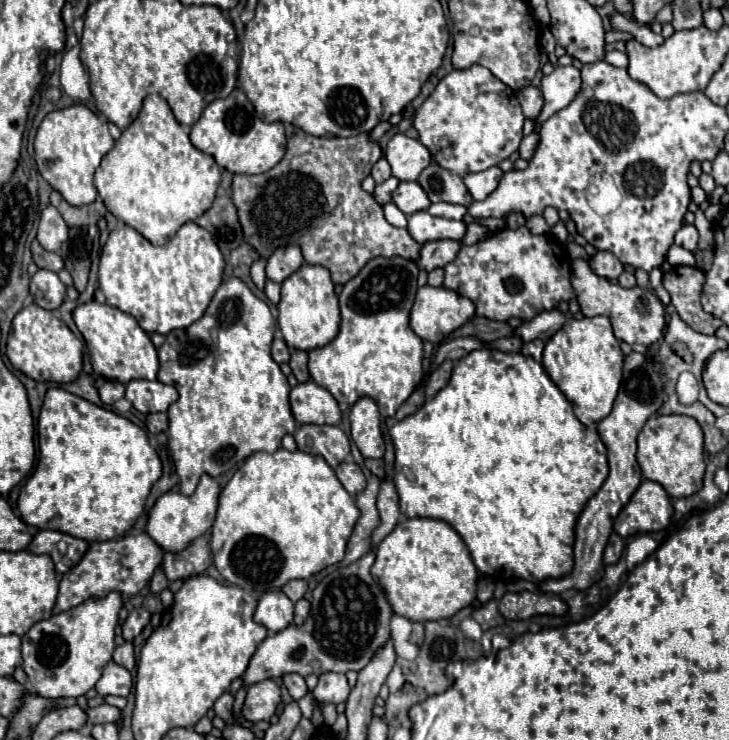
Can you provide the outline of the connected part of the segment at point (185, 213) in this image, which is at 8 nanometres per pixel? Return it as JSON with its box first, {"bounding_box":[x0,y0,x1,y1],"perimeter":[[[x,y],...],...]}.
{"bounding_box":[95,94,221,244],"perimeter":[[[149,94],[145,98],[139,116],[123,130],[121,138],[115,142],[113,150],[107,152],[107,156],[101,160],[101,166],[95,172],[95,186],[107,210],[115,218],[123,220],[127,226],[135,228],[139,234],[143,234],[151,244],[165,244],[177,234],[177,230],[185,222],[191,222],[199,218],[203,212],[207,212],[215,198],[219,182],[221,172],[213,156],[197,150],[189,142],[189,134],[175,120],[169,104],[159,94]]]}

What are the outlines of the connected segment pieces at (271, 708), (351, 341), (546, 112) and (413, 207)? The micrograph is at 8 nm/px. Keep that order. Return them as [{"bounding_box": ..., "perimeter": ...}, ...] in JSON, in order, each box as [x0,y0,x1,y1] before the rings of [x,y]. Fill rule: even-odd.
[{"bounding_box":[243,680,281,722],"perimeter":[[[263,680],[249,688],[243,704],[243,716],[251,722],[259,722],[259,720],[269,722],[279,702],[281,702],[279,686],[273,680]]]},{"bounding_box":[309,256,423,421],"perimeter":[[[401,256],[371,258],[359,270],[359,274],[343,286],[339,294],[339,306],[341,306],[339,334],[327,346],[309,352],[309,372],[313,382],[327,388],[337,402],[355,404],[363,396],[373,398],[379,406],[382,421],[395,416],[397,408],[413,394],[413,390],[423,378],[423,340],[409,326],[409,312],[419,288],[417,274],[419,266],[415,260],[407,260]]]},{"bounding_box":[535,66,581,133],"perimeter":[[[557,66],[551,74],[543,76],[541,80],[541,92],[545,98],[545,106],[541,110],[541,116],[537,117],[535,132],[539,133],[541,124],[551,114],[561,110],[575,98],[575,92],[579,92],[581,74],[575,66]]]},{"bounding_box":[393,182,431,216],"perimeter":[[[399,182],[397,190],[393,192],[393,202],[407,216],[411,216],[419,210],[427,210],[431,206],[429,196],[419,186],[419,182]]]}]

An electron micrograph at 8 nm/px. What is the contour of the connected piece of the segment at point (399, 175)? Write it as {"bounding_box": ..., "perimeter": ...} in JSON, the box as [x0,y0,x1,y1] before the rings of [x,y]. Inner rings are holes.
{"bounding_box":[385,134,431,180],"perimeter":[[[395,134],[389,140],[385,158],[397,180],[417,180],[417,176],[431,164],[431,152],[419,140],[405,134]]]}

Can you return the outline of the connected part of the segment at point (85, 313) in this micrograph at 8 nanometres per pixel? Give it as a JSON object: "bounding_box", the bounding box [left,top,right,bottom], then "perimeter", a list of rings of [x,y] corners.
{"bounding_box":[73,300,159,384],"perimeter":[[[91,300],[73,310],[73,320],[85,338],[95,374],[99,374],[101,378],[107,378],[107,380],[123,382],[123,384],[137,380],[137,378],[143,378],[143,380],[157,378],[157,370],[159,370],[157,350],[155,350],[153,342],[149,340],[149,334],[145,330],[141,330],[141,326],[137,324],[137,320],[133,316],[129,316],[109,304]]]}

